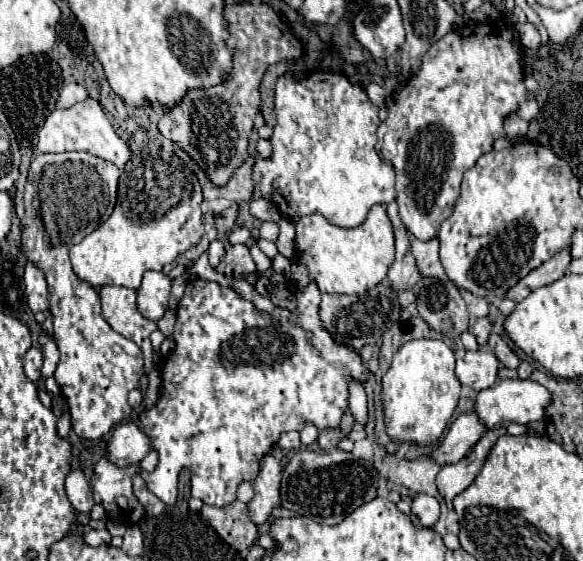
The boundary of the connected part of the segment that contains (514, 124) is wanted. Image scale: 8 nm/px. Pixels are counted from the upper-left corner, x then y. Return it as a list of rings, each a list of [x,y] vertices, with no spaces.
[[[511,114],[505,118],[505,132],[507,138],[521,138],[527,134],[527,122],[523,122],[517,114]]]

